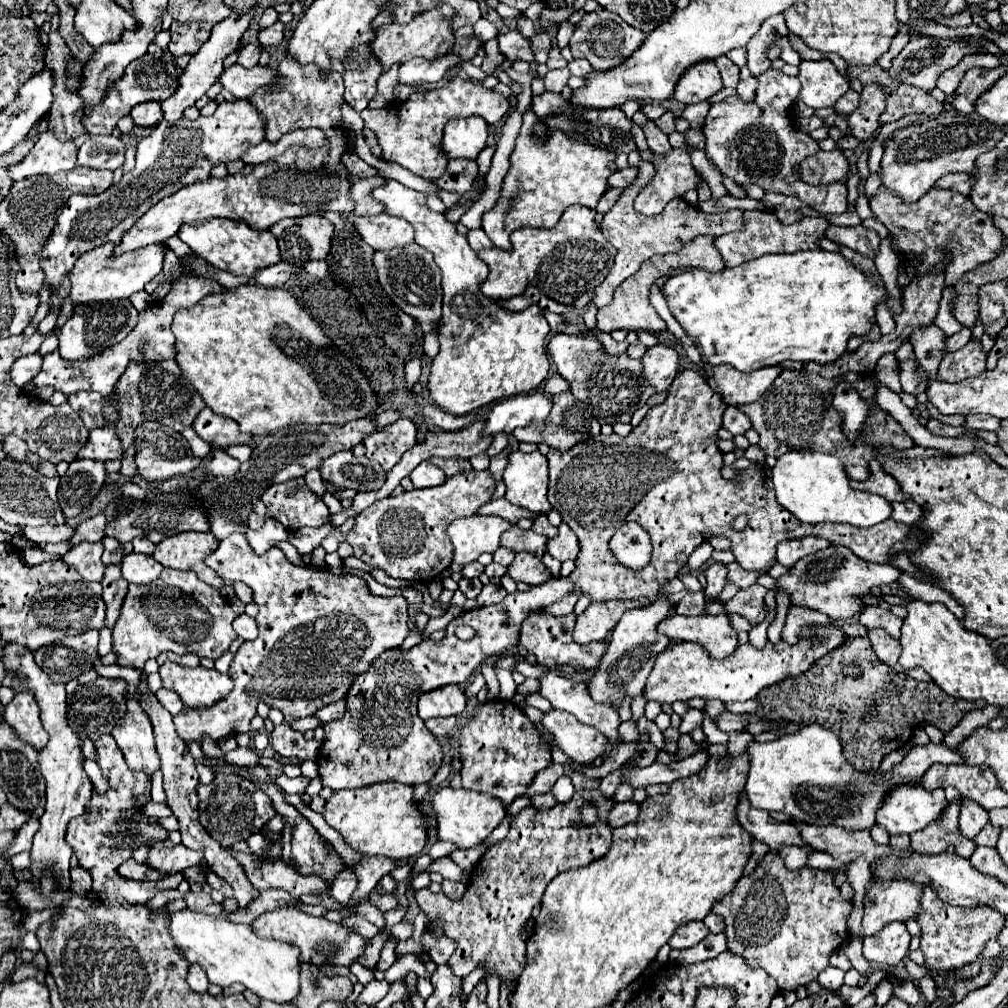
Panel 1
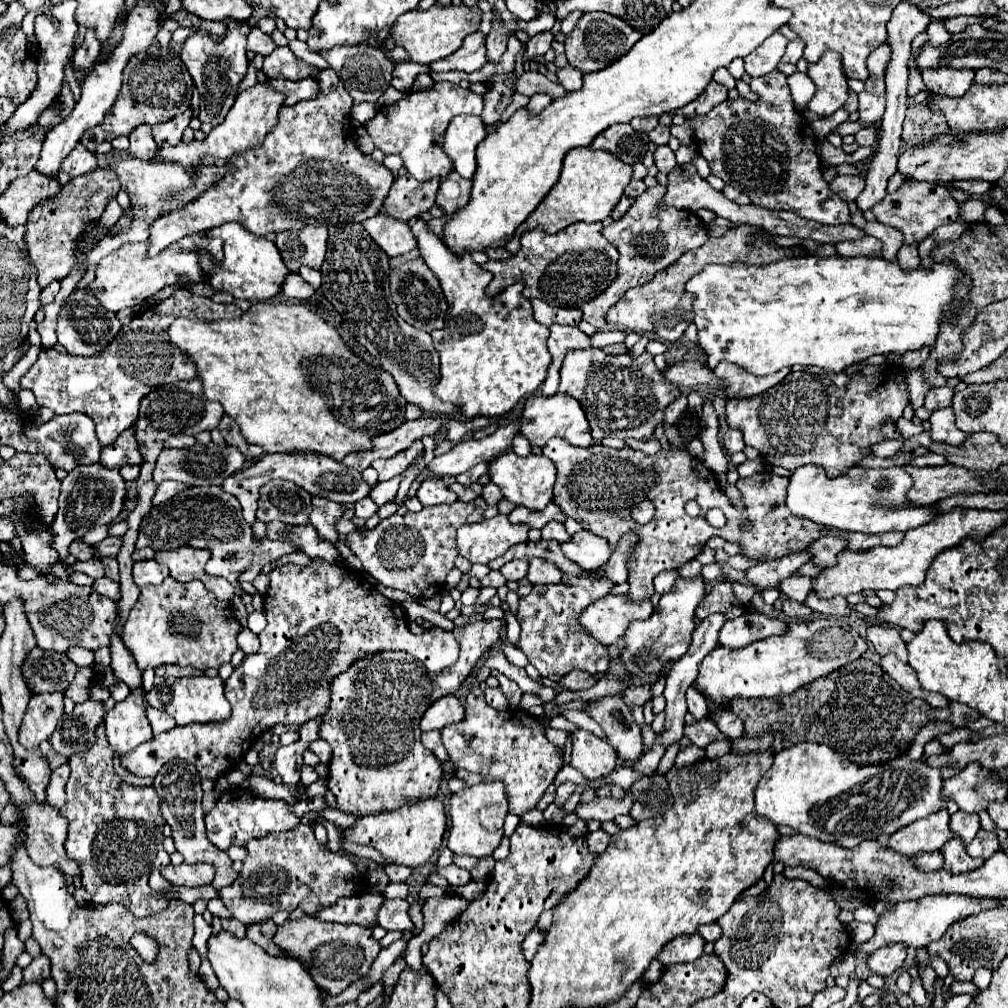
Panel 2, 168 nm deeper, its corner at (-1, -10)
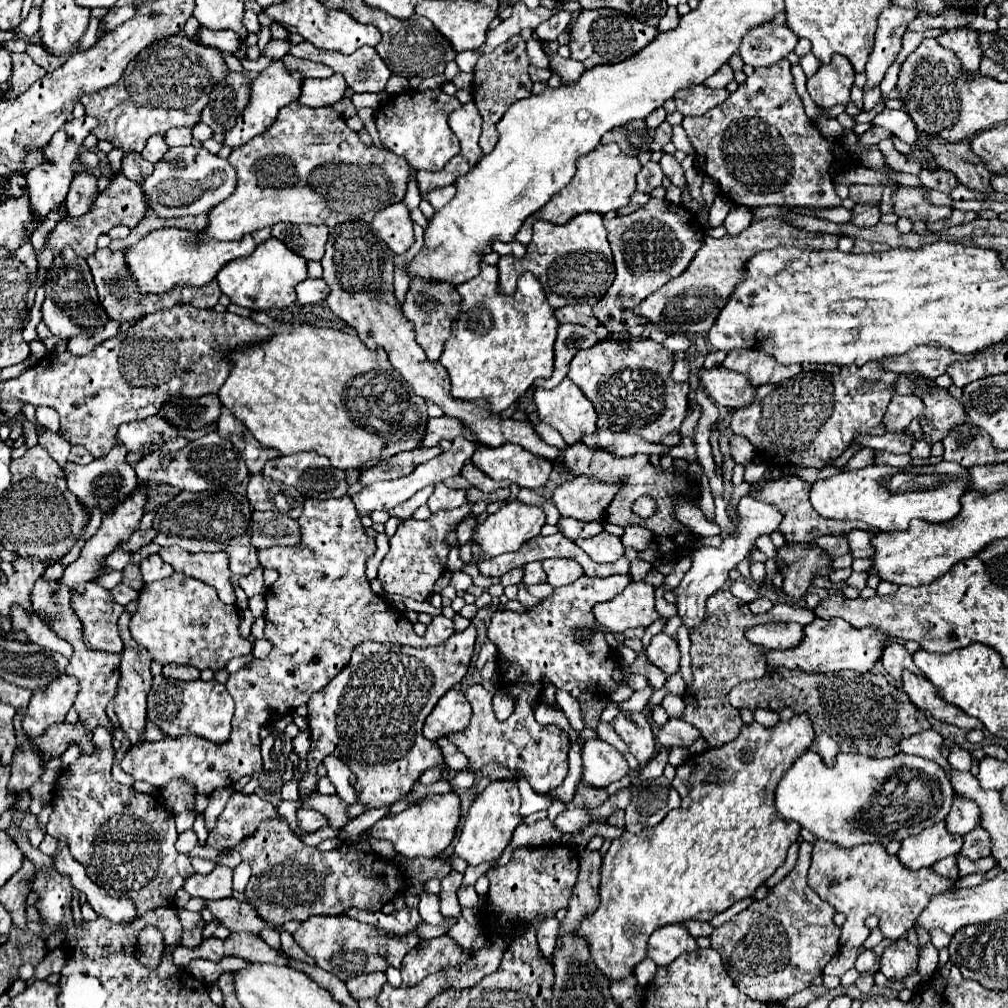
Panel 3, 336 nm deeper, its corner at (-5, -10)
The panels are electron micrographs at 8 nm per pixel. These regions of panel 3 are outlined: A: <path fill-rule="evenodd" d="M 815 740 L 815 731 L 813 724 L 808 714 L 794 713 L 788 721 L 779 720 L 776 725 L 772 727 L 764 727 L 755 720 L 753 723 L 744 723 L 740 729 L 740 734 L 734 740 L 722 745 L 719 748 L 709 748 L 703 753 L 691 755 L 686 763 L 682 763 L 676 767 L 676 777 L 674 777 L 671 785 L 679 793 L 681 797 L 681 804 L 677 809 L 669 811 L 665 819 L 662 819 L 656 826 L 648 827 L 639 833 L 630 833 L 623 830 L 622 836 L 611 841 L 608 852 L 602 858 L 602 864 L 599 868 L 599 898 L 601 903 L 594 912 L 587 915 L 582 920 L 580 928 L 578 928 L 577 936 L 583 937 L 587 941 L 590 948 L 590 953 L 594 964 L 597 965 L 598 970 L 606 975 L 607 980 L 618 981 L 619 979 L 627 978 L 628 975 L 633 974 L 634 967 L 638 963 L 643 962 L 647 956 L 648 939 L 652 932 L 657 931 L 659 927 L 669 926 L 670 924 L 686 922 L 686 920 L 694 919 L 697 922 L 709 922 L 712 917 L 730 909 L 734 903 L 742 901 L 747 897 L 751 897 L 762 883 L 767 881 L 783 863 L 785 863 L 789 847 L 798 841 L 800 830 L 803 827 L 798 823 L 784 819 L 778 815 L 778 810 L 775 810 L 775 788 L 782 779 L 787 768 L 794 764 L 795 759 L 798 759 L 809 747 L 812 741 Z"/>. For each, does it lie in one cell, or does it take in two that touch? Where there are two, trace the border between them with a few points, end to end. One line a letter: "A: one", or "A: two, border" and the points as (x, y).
A: one

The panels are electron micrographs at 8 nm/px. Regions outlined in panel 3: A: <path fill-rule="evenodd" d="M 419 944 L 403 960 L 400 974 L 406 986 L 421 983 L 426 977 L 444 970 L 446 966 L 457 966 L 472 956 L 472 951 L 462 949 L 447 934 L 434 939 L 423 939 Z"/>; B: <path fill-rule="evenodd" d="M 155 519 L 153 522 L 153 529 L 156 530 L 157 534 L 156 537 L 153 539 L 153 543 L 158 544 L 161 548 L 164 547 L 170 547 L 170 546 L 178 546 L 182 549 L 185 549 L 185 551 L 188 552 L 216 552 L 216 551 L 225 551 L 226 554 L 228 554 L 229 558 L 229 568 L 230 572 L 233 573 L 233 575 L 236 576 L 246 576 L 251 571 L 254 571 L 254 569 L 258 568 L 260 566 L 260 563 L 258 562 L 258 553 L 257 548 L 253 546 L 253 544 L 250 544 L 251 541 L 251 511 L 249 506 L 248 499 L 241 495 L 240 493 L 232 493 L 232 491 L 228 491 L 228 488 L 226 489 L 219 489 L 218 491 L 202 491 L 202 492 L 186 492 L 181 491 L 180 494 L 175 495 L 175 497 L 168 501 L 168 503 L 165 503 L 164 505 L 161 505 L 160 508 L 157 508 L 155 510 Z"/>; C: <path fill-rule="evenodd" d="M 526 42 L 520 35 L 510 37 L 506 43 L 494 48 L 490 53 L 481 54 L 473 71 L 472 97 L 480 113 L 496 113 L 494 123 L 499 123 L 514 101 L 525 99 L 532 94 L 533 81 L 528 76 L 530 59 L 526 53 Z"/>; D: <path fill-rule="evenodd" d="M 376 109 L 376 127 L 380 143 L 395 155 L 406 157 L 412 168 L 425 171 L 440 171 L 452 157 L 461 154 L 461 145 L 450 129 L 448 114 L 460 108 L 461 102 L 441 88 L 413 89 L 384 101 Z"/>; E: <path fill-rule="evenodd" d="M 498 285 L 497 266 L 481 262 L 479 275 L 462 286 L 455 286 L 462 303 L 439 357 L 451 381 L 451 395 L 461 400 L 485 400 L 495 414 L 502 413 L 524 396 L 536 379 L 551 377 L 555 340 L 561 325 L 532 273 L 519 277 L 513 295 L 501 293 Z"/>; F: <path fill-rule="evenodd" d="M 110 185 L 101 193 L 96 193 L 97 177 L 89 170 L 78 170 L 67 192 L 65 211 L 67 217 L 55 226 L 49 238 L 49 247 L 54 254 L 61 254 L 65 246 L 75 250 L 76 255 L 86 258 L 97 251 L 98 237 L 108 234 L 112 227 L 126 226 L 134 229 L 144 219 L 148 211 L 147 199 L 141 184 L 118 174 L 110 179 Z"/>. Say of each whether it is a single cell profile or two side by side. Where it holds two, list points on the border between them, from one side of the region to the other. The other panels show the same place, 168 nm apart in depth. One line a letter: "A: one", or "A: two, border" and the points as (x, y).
A: one
B: one
C: one
D: one
E: one
F: two, border (97, 193), (88, 210), (78, 217), (67, 217)

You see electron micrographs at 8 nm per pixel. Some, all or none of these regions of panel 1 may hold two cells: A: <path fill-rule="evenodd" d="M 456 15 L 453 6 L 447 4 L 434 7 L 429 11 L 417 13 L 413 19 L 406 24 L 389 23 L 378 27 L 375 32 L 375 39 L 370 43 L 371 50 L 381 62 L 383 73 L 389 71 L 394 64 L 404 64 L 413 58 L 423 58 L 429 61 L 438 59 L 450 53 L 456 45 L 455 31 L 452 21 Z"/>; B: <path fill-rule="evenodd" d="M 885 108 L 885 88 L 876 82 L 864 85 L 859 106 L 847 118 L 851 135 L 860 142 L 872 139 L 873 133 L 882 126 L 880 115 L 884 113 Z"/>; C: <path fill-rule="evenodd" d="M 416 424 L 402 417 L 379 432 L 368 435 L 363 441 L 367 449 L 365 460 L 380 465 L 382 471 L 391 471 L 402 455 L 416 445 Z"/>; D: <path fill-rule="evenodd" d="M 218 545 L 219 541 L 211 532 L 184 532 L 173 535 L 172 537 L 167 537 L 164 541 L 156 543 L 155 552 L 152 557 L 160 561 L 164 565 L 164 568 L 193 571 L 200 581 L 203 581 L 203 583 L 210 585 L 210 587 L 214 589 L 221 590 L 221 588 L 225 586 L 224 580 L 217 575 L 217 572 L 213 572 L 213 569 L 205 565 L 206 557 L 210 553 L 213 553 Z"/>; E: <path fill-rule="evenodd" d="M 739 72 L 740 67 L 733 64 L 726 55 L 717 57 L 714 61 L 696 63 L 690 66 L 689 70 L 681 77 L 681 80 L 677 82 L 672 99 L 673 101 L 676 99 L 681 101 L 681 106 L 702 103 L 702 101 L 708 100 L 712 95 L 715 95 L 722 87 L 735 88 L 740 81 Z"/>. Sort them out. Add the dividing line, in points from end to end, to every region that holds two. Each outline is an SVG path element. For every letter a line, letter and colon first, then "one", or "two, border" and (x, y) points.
A: one
B: one
C: one
D: one
E: two, border (714, 61), (713, 63), (718, 69), (724, 86)

